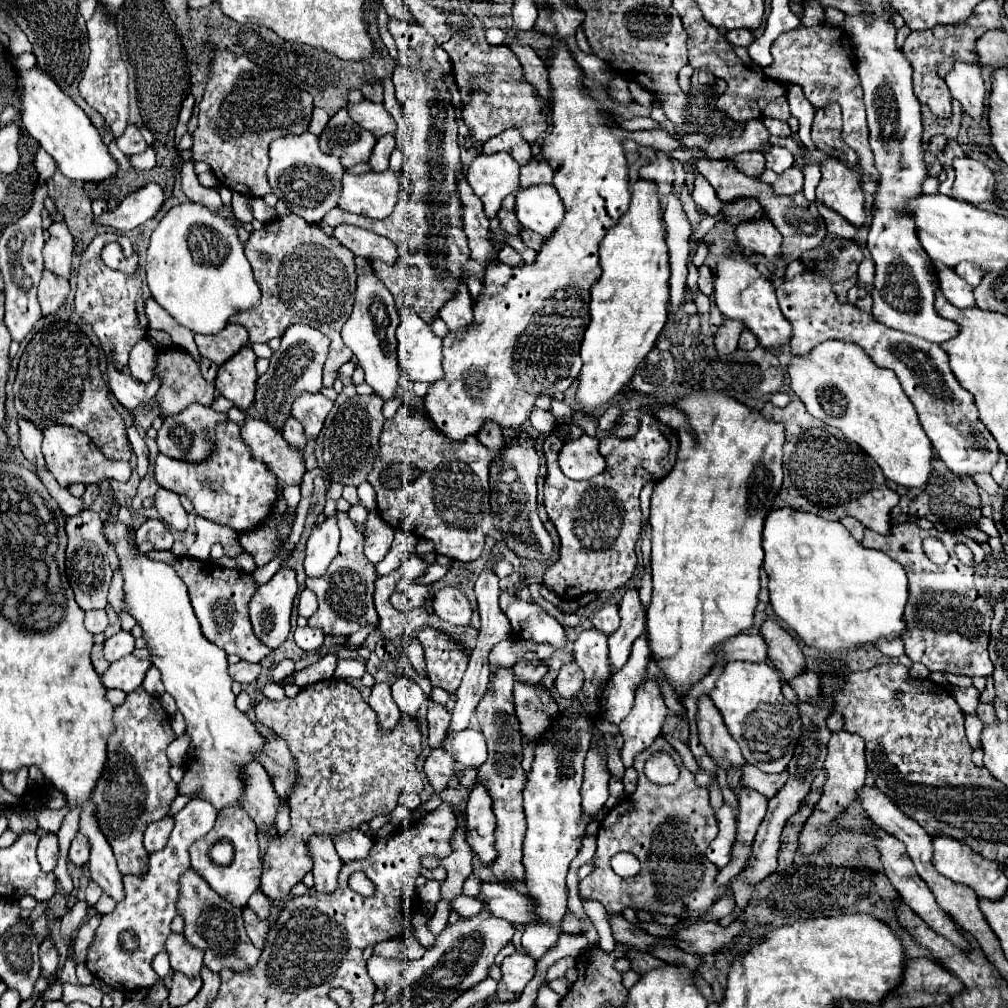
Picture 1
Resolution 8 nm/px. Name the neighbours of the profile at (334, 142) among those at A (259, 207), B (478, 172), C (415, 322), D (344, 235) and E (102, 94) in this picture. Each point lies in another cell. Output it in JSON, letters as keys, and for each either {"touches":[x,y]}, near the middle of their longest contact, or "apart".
{"A":"apart","B":"apart","C":"apart","D":"apart","E":"apart"}

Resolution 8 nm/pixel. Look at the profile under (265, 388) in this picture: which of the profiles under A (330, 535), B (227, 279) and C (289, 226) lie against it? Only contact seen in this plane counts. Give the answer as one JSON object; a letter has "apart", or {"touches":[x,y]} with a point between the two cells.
{"A":"apart","B":"apart","C":{"touches":[322,333]}}

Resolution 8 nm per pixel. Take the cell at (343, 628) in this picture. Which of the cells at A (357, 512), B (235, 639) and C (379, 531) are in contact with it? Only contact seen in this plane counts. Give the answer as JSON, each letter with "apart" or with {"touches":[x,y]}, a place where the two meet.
{"A":{"touches":[354,523]},"B":"apart","C":{"touches":[364,552]}}

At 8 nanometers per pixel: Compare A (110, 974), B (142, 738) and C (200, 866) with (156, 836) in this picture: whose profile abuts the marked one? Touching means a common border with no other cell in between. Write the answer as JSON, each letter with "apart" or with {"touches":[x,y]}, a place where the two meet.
{"A":{"touches":[168,838]},"B":{"touches":[144,832]},"C":"apart"}

